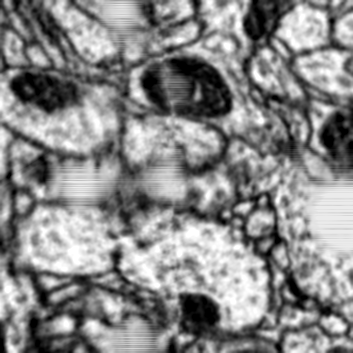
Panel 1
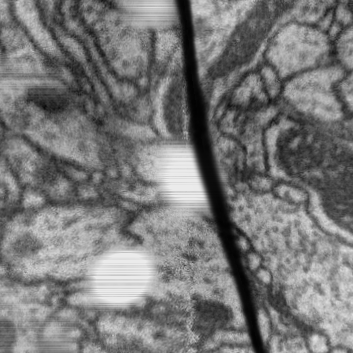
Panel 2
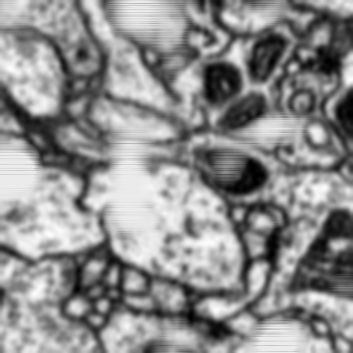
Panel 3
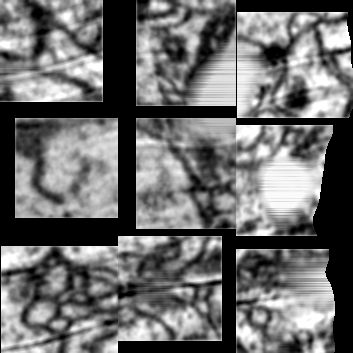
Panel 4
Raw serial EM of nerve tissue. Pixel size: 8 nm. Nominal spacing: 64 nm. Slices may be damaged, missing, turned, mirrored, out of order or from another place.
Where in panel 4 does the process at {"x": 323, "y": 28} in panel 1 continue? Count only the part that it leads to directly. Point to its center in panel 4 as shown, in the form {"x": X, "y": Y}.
{"x": 335, "y": 38}

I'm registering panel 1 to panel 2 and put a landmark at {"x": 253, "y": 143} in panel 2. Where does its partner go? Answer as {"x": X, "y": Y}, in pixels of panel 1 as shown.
{"x": 296, "y": 120}

